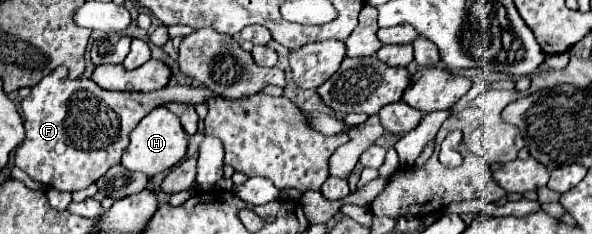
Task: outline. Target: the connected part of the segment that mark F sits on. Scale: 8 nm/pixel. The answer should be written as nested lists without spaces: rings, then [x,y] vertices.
[[[56,68],[32,88],[28,98],[22,100],[26,138],[16,150],[16,166],[24,170],[32,180],[42,182],[44,186],[52,186],[62,192],[88,188],[102,174],[106,174],[108,168],[120,162],[120,156],[128,144],[128,134],[150,110],[170,100],[198,104],[198,102],[206,102],[210,96],[212,92],[202,86],[166,86],[154,92],[108,92],[96,86],[92,80],[84,80],[84,78],[70,80],[66,68]]]

